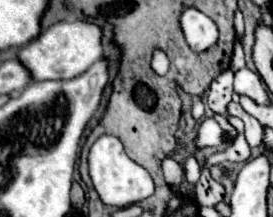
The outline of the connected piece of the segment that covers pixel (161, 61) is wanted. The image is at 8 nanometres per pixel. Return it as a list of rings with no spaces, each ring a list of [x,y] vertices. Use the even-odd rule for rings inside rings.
[[[154,50],[154,54],[152,54],[152,70],[156,72],[156,74],[160,74],[160,76],[164,76],[166,72],[168,72],[168,64],[170,64],[170,60],[168,60],[168,56],[164,54],[164,50]]]

